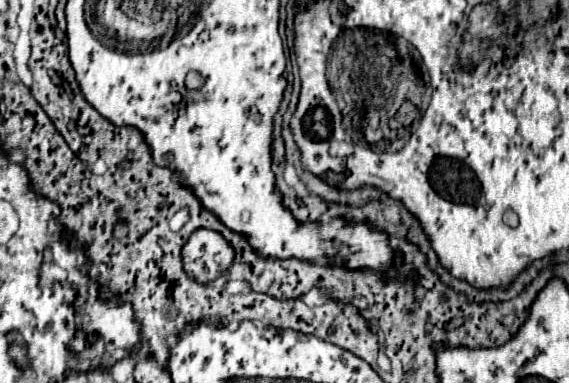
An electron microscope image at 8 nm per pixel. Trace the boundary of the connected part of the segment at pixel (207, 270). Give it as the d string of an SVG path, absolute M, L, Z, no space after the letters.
M196 228L182 246L182 268L198 284L210 284L222 272L228 272L234 260L234 248L208 228Z

